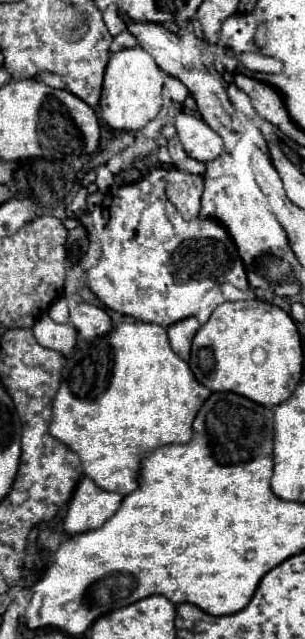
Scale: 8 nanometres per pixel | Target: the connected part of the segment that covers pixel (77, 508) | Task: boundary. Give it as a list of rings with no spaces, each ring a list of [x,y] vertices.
[[[84,476],[70,500],[64,518],[64,528],[68,532],[84,532],[100,528],[100,524],[104,524],[104,520],[108,520],[116,512],[120,500],[122,500],[120,494],[100,490],[88,476]]]

